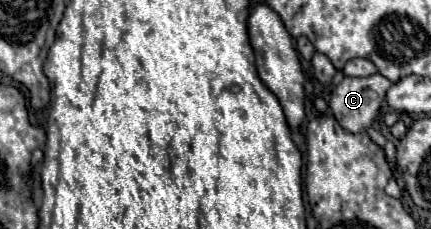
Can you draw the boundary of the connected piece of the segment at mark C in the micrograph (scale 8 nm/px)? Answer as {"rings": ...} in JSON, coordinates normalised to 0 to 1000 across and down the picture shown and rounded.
{"rings":[[[879,319],[847,345],[800,336],[773,389],[763,467],[800,572],[838,581],[861,555],[903,380],[907,354]]]}

